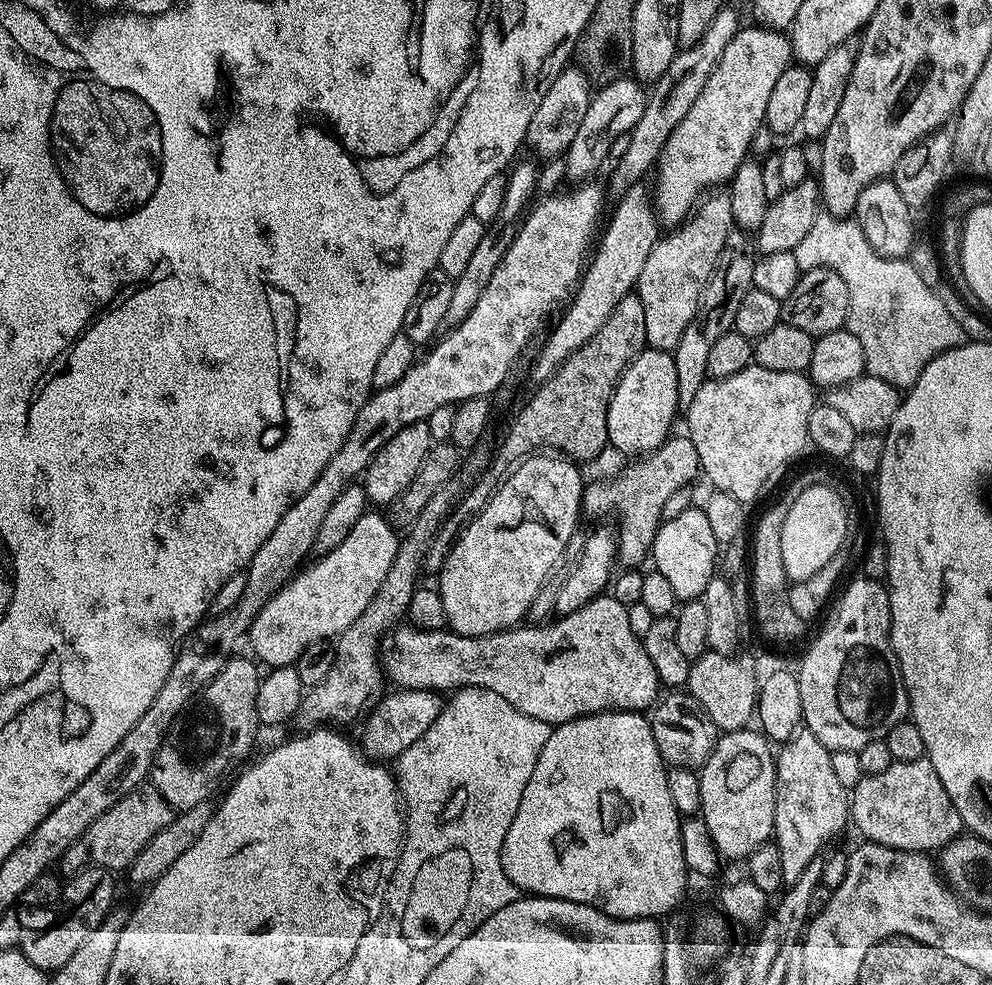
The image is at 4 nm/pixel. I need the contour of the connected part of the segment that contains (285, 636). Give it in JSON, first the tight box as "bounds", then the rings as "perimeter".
{"bounds":[246,511,401,668],"perimeter":[[[375,511],[365,512],[339,546],[297,571],[284,587],[276,591],[270,602],[262,606],[246,637],[247,643],[252,643],[251,655],[261,665],[268,668],[295,665],[307,644],[328,642],[340,636],[354,618],[370,606],[370,598],[378,594],[378,586],[382,586],[386,573],[394,564],[394,554],[398,554],[401,541],[397,529],[391,528],[387,519]]]}

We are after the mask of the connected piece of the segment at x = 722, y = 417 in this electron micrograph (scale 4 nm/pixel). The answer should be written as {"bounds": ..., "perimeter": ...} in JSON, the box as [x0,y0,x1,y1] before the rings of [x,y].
{"bounds":[686,362,814,506],"perimeter":[[[754,362],[746,370],[730,374],[730,378],[705,380],[698,394],[694,394],[694,402],[690,402],[686,409],[686,434],[694,442],[694,450],[698,450],[700,471],[705,477],[708,475],[711,487],[717,492],[738,498],[745,506],[751,505],[751,500],[758,499],[764,483],[783,464],[790,463],[804,447],[809,447],[808,423],[810,410],[814,406],[812,391],[814,385],[805,373],[766,370]]]}

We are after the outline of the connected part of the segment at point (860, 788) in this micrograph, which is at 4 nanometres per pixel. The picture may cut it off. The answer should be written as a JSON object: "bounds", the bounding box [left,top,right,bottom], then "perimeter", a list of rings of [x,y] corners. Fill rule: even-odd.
{"bounds":[850,758,962,853],"perimeter":[[[927,758],[914,762],[898,762],[893,760],[882,774],[864,775],[856,788],[850,792],[850,820],[861,832],[865,841],[890,846],[894,850],[939,853],[956,836],[961,835],[962,825],[958,810],[950,802],[950,794],[946,794],[946,786],[942,786],[942,778],[938,778],[938,770],[930,766]]]}

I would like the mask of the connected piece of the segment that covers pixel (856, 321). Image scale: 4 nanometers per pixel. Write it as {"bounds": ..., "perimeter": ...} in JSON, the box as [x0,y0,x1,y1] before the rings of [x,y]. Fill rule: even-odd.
{"bounds":[792,210,966,390],"perimeter":[[[827,210],[821,211],[820,217],[814,222],[814,226],[810,226],[810,234],[806,234],[806,238],[802,238],[802,242],[798,242],[798,246],[792,253],[794,258],[798,258],[798,266],[802,270],[809,268],[833,268],[835,272],[842,274],[842,282],[846,282],[846,290],[850,290],[850,310],[848,311],[846,328],[847,331],[854,334],[854,338],[858,338],[858,342],[862,342],[864,370],[867,375],[877,376],[886,382],[890,382],[896,388],[907,390],[918,382],[922,370],[934,357],[941,356],[943,352],[948,352],[951,348],[959,348],[961,344],[965,343],[966,337],[962,327],[954,320],[953,315],[946,310],[942,298],[934,290],[930,290],[930,286],[926,286],[926,282],[922,282],[922,278],[918,278],[918,270],[914,270],[911,259],[891,260],[882,254],[878,254],[878,250],[874,250],[874,246],[870,246],[870,242],[866,242],[866,234],[862,234],[862,226],[857,224],[855,219],[834,216]]]}

